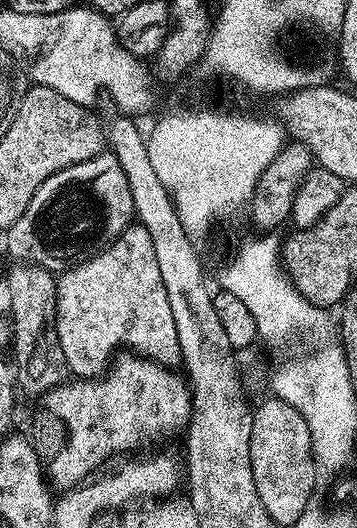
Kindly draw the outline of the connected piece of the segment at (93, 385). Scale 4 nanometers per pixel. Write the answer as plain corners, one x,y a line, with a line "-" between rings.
146,358
134,359
123,360
119,365
116,363
102,378
79,378
74,381
76,384
60,383
46,393
47,406
39,418
37,447
46,475
56,489
59,487
59,490
68,490
83,484
111,457
134,449
134,444
142,436
159,436
162,432
173,431
174,428
186,429
187,422
191,419
191,393
188,381
182,375
173,376
168,367
157,362

